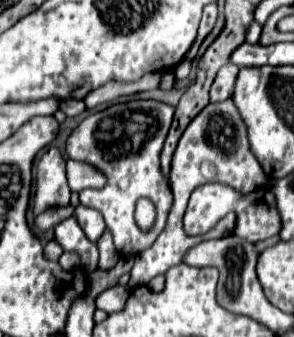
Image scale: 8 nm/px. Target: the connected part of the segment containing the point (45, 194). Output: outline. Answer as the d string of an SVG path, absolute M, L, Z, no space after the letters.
M43 151L35 161L35 193L33 193L33 215L45 209L65 207L71 191L65 179L65 157L59 151Z

